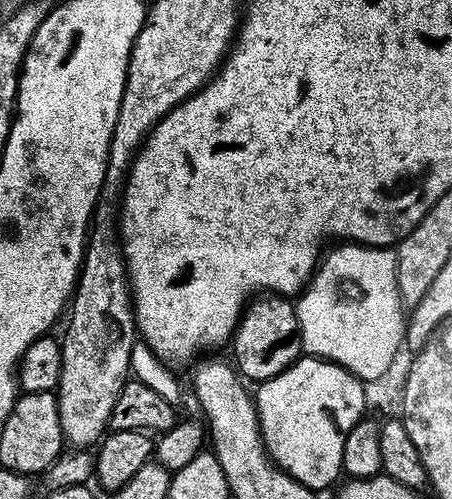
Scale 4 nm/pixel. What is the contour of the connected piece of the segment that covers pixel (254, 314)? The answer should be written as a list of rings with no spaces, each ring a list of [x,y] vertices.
[[[257,295],[245,307],[240,324],[230,341],[231,348],[236,355],[235,367],[245,381],[259,382],[282,374],[282,370],[289,368],[302,355],[300,323],[295,303],[286,296]]]

